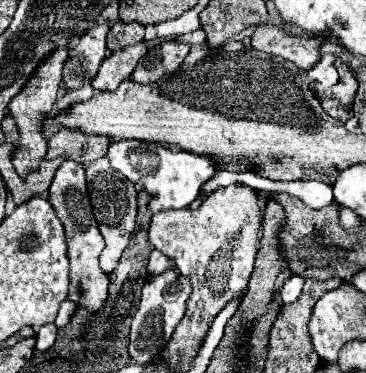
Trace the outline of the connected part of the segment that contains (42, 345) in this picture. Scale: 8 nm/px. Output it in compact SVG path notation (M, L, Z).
M45 324L39 328L37 332L37 352L47 352L53 344L55 344L55 338L57 338L57 326L55 324Z

